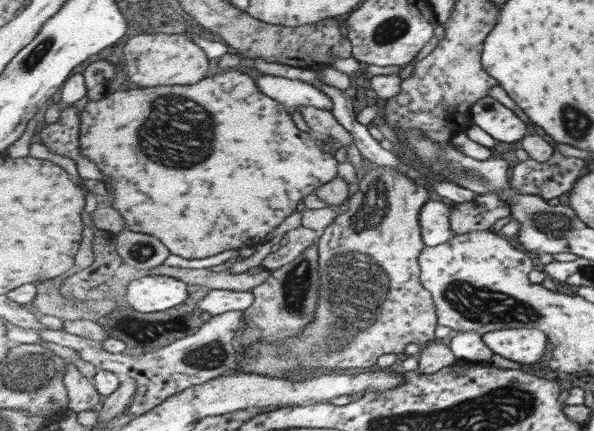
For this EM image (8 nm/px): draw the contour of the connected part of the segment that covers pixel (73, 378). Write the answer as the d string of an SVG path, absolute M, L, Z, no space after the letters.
M74 362L68 368L65 383L70 395L70 404L67 408L79 414L93 410L101 402L101 394L93 380L85 378Z

